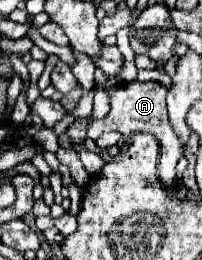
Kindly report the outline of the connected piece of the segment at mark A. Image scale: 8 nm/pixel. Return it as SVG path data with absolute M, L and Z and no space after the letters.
M130 81L130 83L120 83L118 89L110 95L110 113L104 119L92 121L88 127L88 137L98 139L106 131L118 131L124 137L130 137L132 133L152 133L160 141L160 163L158 163L158 173L164 185L170 189L176 185L176 163L182 157L184 143L176 135L176 131L170 125L168 119L168 109L166 109L166 95L168 89L156 81Z

